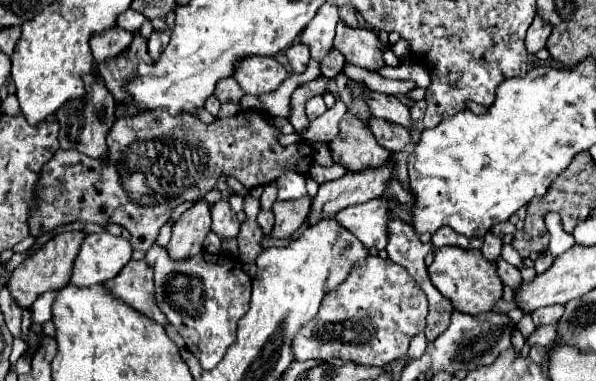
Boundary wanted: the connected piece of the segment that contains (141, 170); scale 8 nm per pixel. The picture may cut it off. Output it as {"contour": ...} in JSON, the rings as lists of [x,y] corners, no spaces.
{"contour":[[[158,108],[138,116],[118,118],[106,138],[108,156],[104,162],[86,158],[76,150],[58,150],[56,156],[40,170],[40,184],[36,186],[36,208],[32,208],[32,220],[28,220],[30,236],[38,238],[70,222],[82,222],[82,224],[112,222],[130,230],[134,250],[146,252],[156,242],[160,228],[170,220],[172,210],[182,202],[206,196],[216,186],[220,176],[238,178],[246,190],[270,184],[288,170],[306,176],[314,162],[312,146],[308,142],[302,142],[302,146],[296,146],[296,143],[280,146],[276,140],[278,134],[280,132],[268,122],[268,118],[256,110],[244,110],[242,114],[224,120],[214,120],[212,124],[202,124],[198,118],[190,114],[182,114],[174,118],[168,114],[166,108]]]}

